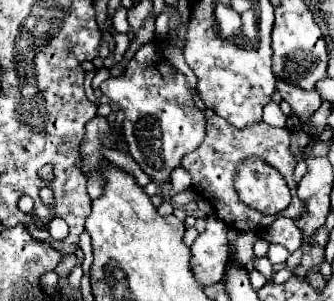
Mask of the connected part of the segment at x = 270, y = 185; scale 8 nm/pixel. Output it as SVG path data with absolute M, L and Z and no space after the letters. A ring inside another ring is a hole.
M260 159L240 161L234 189L244 205L264 215L276 215L290 203L290 189L284 177Z

